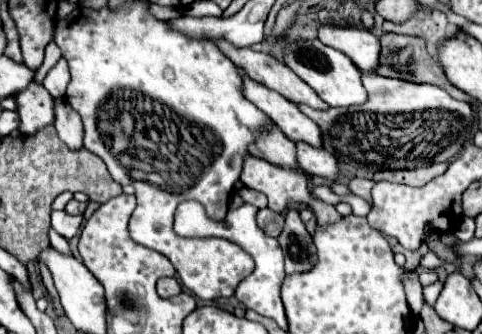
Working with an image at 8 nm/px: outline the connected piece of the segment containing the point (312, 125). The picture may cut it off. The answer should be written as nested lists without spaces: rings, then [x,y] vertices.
[[[243,79],[243,93],[249,101],[253,101],[255,107],[259,107],[265,115],[271,117],[271,121],[295,143],[303,141],[311,147],[321,149],[321,131],[315,121],[311,121],[307,115],[303,115],[297,105],[289,103],[283,95],[277,91],[271,91],[263,85],[257,85],[253,79]]]

